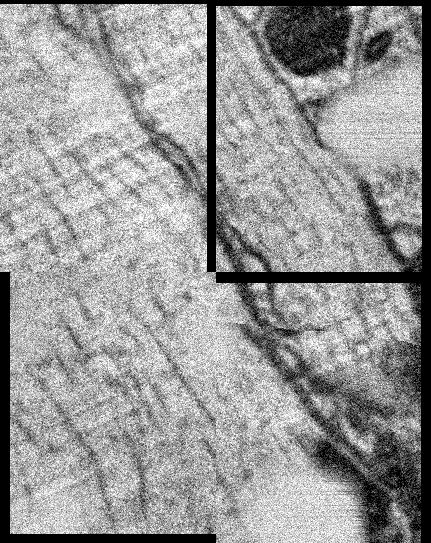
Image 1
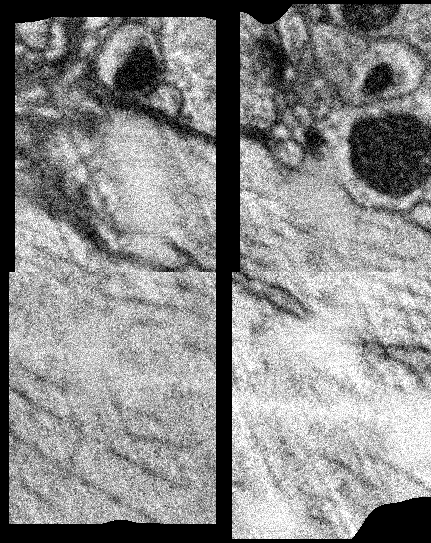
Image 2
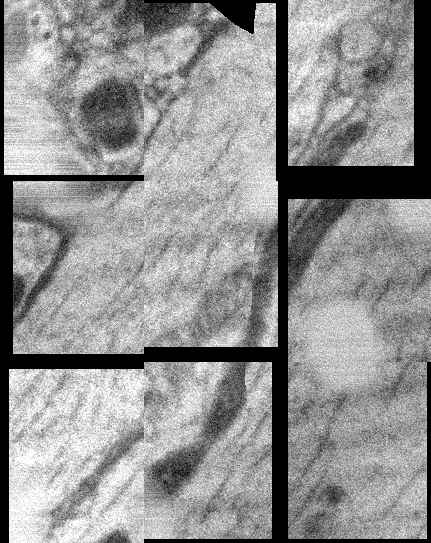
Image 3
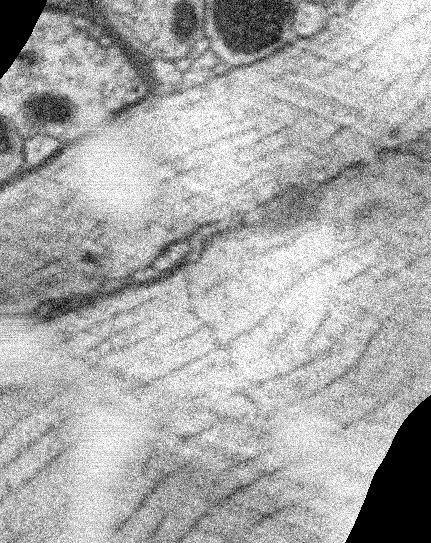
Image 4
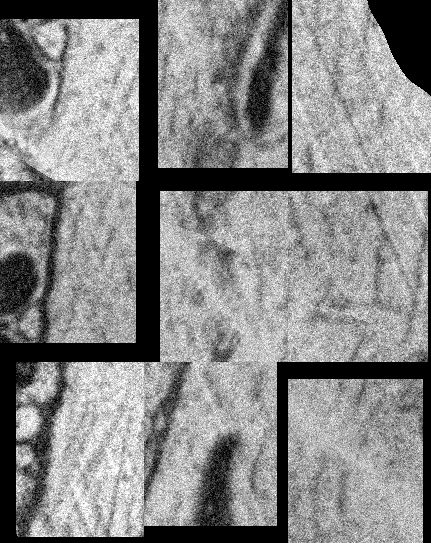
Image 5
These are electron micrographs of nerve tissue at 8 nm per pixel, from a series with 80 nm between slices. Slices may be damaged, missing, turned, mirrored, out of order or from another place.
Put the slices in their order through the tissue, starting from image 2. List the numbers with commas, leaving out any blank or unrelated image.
2, 1, 4, 5, 3

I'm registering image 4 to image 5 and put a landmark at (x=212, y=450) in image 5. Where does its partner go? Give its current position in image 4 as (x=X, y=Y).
(x=54, y=372)

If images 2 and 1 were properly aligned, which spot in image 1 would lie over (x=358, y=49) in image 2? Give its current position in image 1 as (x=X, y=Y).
(x=417, y=52)

